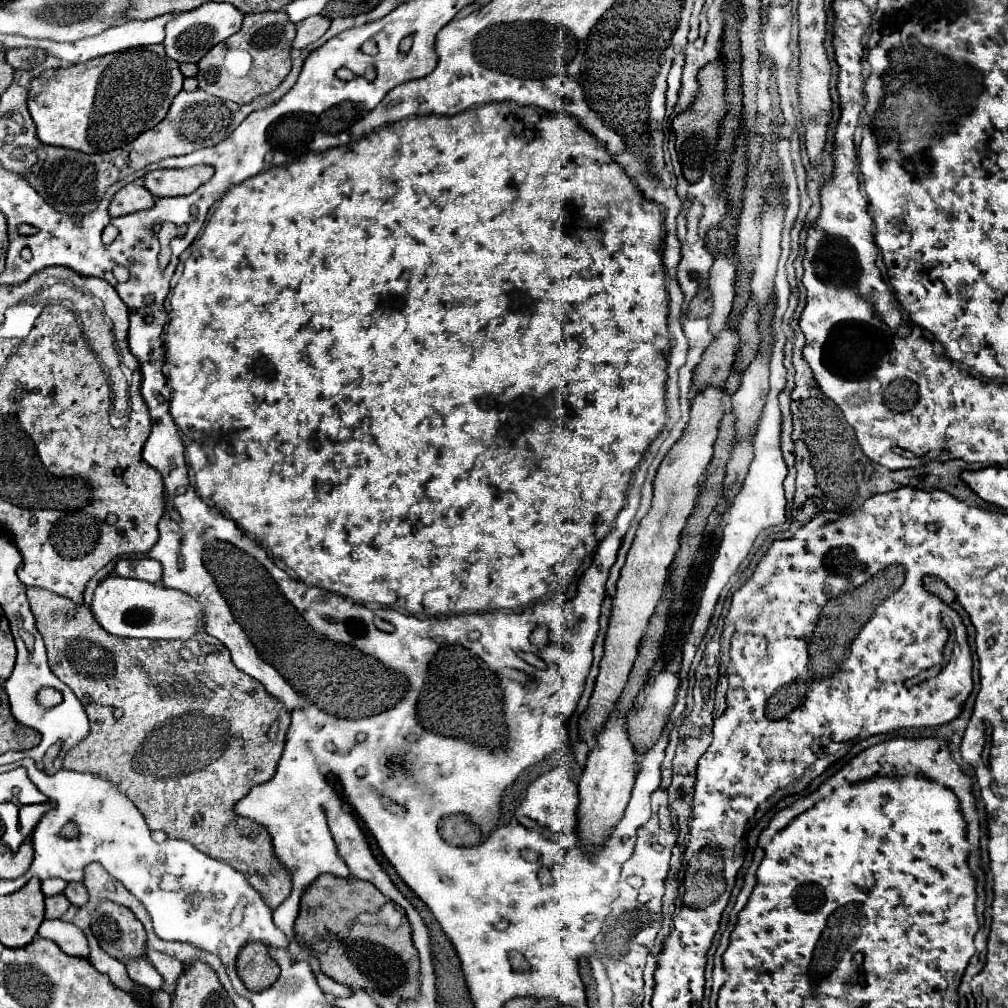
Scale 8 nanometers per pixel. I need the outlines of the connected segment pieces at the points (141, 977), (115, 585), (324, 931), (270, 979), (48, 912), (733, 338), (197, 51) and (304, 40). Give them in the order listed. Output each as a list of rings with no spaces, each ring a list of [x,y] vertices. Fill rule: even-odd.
[[[143,957],[143,959],[137,959],[135,963],[129,963],[127,967],[133,969],[133,981],[135,981],[135,983],[145,985],[145,987],[149,987],[151,991],[155,991],[155,989],[161,987],[161,983],[163,983],[161,975],[153,969],[153,965],[151,965],[145,957]]]
[[[109,575],[95,589],[91,611],[97,623],[117,637],[145,637],[145,639],[191,639],[195,631],[203,629],[203,605],[183,591],[147,581],[123,579]]]
[[[329,873],[319,875],[307,891],[303,891],[301,911],[295,921],[295,935],[299,941],[323,941],[327,945],[325,951],[313,951],[327,977],[347,987],[381,991],[395,1001],[413,999],[419,991],[419,957],[411,943],[409,923],[399,925],[395,931],[389,931],[385,923],[363,925],[363,935],[361,929],[355,929],[361,913],[377,913],[385,903],[387,897],[367,881]]]
[[[249,943],[237,957],[237,975],[249,991],[259,993],[275,983],[275,979],[279,977],[279,967],[269,957],[263,943]]]
[[[53,895],[45,899],[45,919],[61,919],[61,915],[69,909],[69,899],[65,895]]]
[[[725,325],[719,337],[705,349],[701,363],[693,369],[693,385],[691,391],[699,393],[703,387],[723,387],[731,373],[733,357],[737,351],[739,335]]]
[[[205,3],[193,11],[187,13],[177,13],[167,25],[165,25],[165,51],[167,57],[179,61],[179,63],[199,63],[201,57],[215,47],[217,43],[225,41],[233,33],[241,29],[243,23],[243,13],[237,11],[231,3]]]
[[[309,17],[297,23],[297,37],[293,41],[295,49],[305,49],[313,41],[317,41],[329,29],[331,21],[327,17]]]

